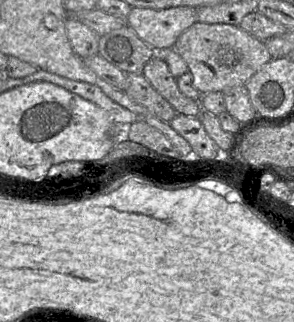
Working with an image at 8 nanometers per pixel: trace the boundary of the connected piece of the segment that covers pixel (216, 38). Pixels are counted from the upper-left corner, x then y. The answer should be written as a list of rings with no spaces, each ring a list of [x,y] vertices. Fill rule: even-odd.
[[[196,22],[179,36],[174,49],[186,62],[193,84],[202,95],[246,85],[272,59],[265,41],[253,37],[240,26],[231,24]]]

